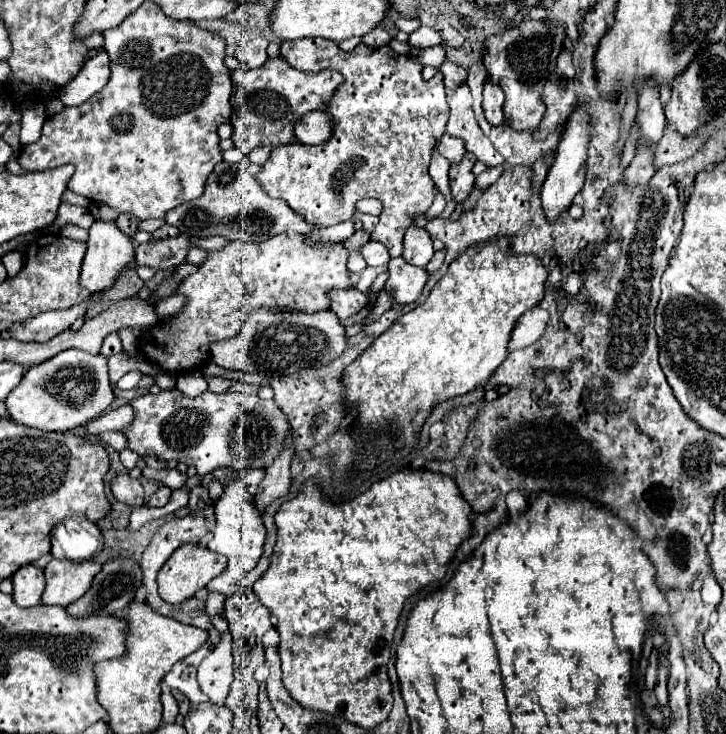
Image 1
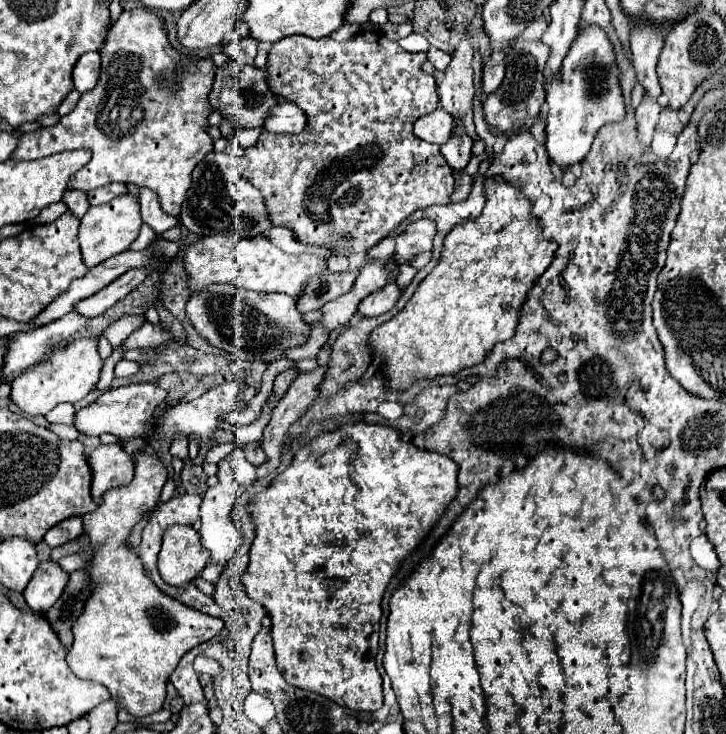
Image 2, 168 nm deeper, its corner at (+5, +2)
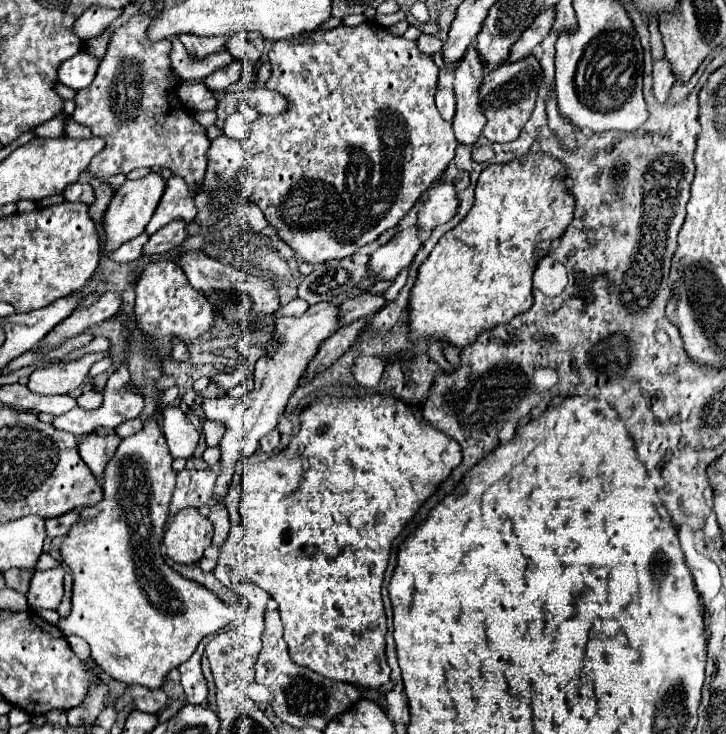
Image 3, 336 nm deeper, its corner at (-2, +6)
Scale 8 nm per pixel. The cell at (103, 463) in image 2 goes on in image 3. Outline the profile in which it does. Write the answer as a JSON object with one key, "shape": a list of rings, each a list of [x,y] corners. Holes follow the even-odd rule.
{"shape":[[[97,432],[85,434],[83,440],[79,440],[79,456],[85,460],[85,464],[91,468],[91,472],[101,478],[103,468],[107,466],[107,460],[115,454],[115,448],[119,446],[119,436],[117,434],[107,434],[99,436]]]}

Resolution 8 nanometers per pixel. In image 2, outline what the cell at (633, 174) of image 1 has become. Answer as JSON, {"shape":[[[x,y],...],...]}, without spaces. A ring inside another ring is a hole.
{"shape":[[[644,96],[640,106],[636,108],[636,122],[638,122],[636,128],[638,128],[638,140],[642,146],[650,146],[660,110],[662,110],[660,104],[656,100],[648,100],[648,96]]]}

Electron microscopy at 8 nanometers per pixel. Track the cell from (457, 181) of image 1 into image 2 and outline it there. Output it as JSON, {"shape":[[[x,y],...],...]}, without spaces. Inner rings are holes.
{"shape":[[[456,124],[456,132],[452,134],[452,140],[440,146],[440,152],[446,158],[448,166],[454,172],[460,172],[466,168],[466,164],[472,158],[472,138],[464,132],[464,128],[460,128],[460,124]]]}

